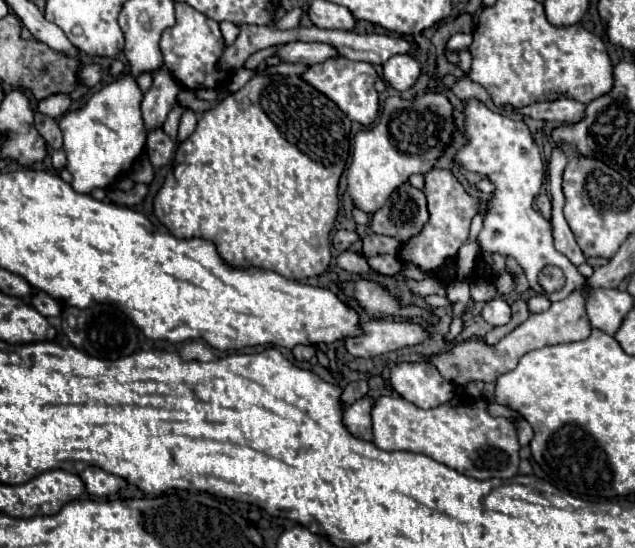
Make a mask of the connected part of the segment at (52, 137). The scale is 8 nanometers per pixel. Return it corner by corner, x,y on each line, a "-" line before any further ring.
36,112
36,120
34,120
34,126
38,128
40,136
54,148
54,150
62,150
64,142
62,142
62,132
56,124
56,120
52,120
50,116
44,116
40,112

